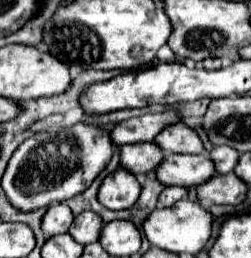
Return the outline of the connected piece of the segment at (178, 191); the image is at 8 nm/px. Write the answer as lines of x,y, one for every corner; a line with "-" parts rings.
165,187
163,193
159,195
159,203
163,207
169,207
169,205
175,205
177,201
181,201
187,195
189,195
189,189
185,189
185,187

